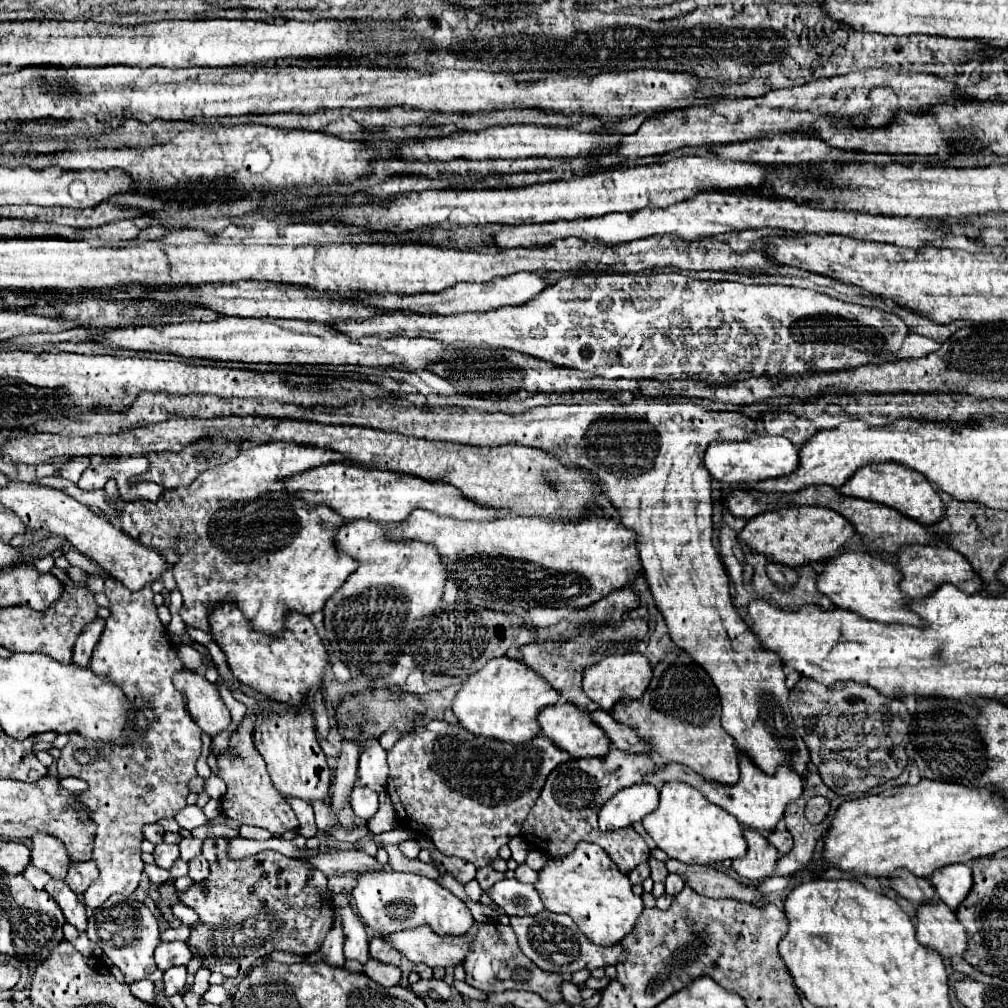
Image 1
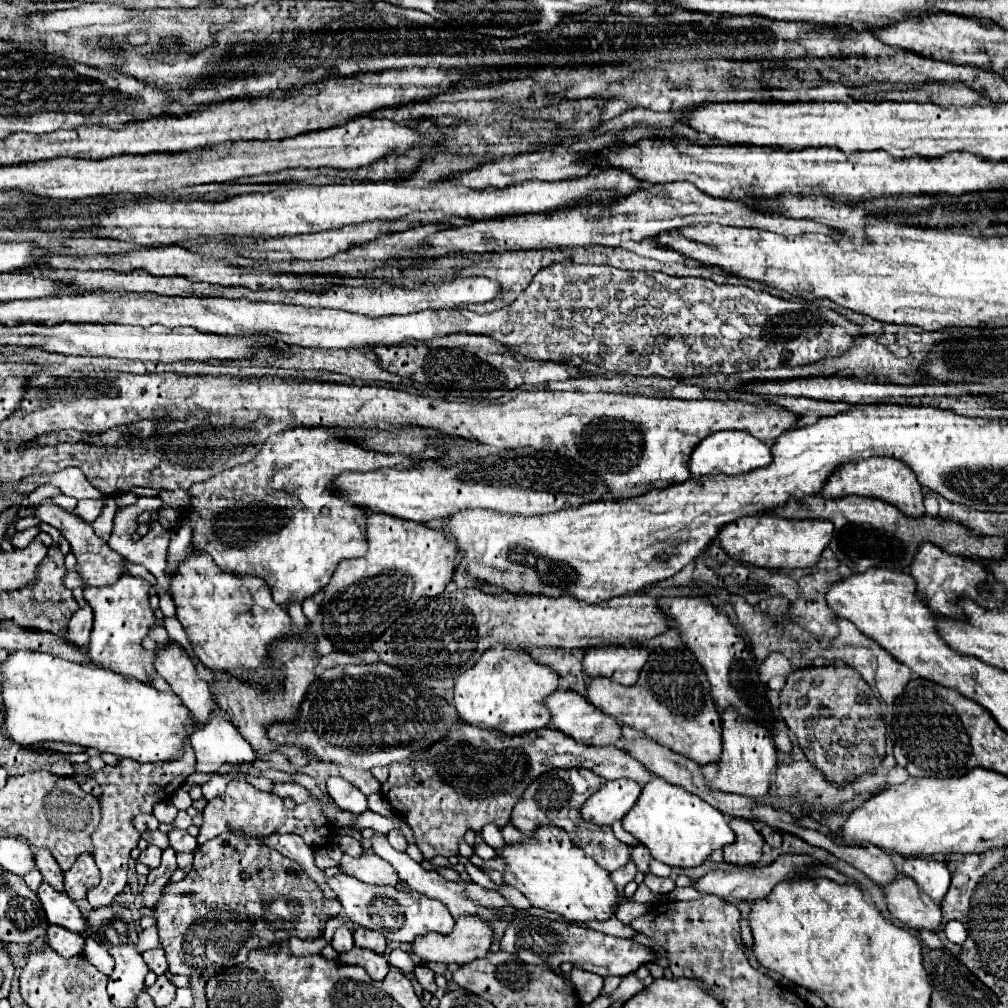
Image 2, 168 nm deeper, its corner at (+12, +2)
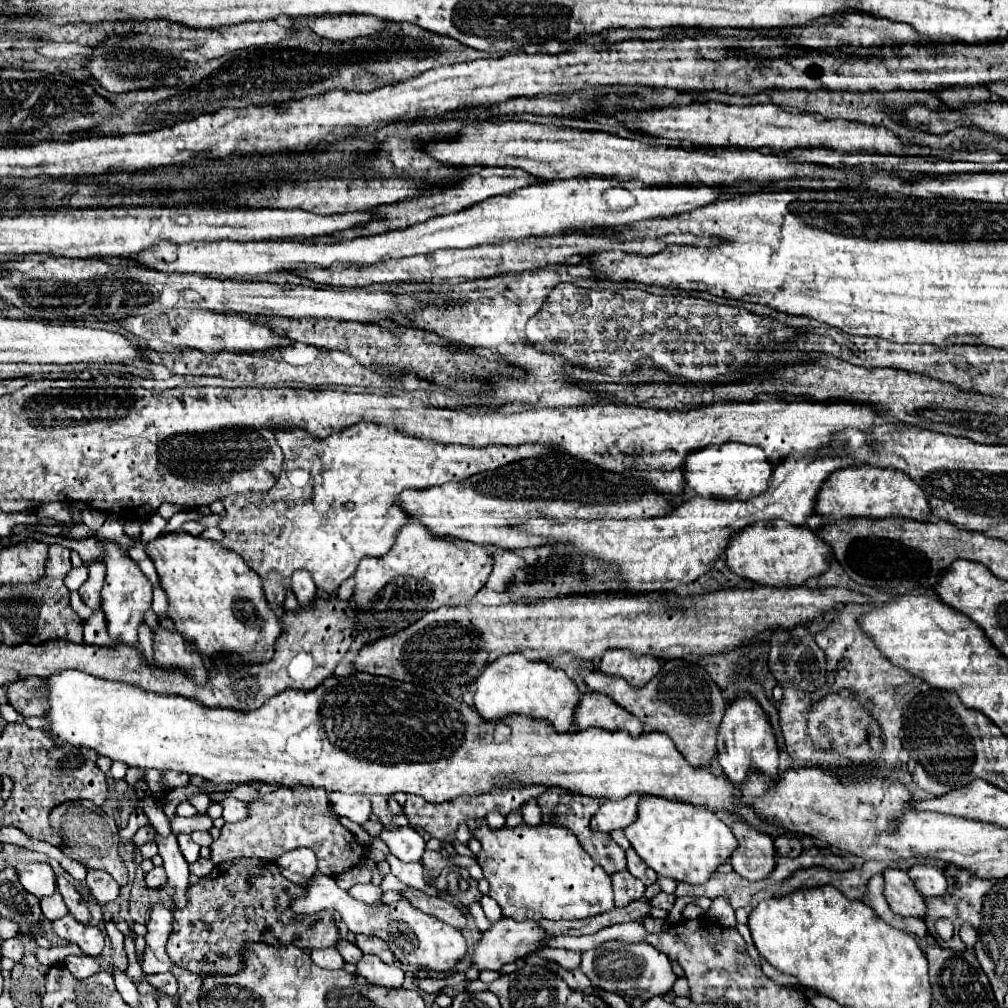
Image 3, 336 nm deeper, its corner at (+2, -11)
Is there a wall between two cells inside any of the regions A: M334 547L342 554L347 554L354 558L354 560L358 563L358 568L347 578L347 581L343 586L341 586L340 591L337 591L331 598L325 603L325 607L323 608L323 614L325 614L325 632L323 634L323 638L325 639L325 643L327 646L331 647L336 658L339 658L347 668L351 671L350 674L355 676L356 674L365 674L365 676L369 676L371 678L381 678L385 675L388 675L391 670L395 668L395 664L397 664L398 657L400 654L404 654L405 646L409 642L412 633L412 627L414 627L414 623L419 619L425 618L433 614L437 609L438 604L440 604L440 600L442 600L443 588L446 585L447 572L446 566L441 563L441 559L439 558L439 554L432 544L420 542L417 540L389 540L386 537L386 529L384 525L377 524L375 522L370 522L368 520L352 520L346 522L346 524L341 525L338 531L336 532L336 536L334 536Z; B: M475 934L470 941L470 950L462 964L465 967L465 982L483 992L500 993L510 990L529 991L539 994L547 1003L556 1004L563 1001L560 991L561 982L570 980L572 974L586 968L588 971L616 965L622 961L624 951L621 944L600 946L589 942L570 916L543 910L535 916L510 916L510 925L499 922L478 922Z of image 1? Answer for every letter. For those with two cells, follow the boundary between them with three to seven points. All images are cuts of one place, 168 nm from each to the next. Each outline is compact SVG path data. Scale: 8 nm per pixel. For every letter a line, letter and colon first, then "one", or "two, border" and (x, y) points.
A: one
B: two, border (510, 924), (517, 947), (539, 968), (546, 972), (558, 973), (564, 978)

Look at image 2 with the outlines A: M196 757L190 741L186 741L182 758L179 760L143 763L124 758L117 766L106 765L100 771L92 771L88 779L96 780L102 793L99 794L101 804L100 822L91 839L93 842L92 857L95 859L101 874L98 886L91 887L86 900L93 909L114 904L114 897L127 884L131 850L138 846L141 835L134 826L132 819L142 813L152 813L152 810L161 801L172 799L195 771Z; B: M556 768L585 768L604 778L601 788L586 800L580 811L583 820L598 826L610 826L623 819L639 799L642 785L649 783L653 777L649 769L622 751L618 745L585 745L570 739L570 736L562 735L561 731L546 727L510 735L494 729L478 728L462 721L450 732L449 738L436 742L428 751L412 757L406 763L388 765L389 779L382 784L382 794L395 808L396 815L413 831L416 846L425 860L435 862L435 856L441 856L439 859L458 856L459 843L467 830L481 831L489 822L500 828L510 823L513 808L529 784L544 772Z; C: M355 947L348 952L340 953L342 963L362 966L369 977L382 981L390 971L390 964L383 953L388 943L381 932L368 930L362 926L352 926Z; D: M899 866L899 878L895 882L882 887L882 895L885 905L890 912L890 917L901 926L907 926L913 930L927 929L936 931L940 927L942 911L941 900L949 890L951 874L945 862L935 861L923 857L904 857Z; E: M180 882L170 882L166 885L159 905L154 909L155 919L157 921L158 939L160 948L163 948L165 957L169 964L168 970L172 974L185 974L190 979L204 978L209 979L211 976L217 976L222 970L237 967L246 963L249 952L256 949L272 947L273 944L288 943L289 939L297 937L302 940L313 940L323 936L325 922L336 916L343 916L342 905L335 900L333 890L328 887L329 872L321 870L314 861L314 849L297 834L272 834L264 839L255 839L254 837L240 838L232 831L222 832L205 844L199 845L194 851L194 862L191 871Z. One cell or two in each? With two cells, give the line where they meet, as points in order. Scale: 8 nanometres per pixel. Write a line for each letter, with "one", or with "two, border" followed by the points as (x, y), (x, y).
A: one
B: two, border (604, 781), (630, 778), (641, 785)
C: two, border (355, 946), (367, 947), (382, 955)
D: two, border (899, 874), (908, 875), (924, 893), (939, 903)
E: two, border (260, 839), (262, 843), (294, 860), (319, 886), (321, 891), (334, 900)

